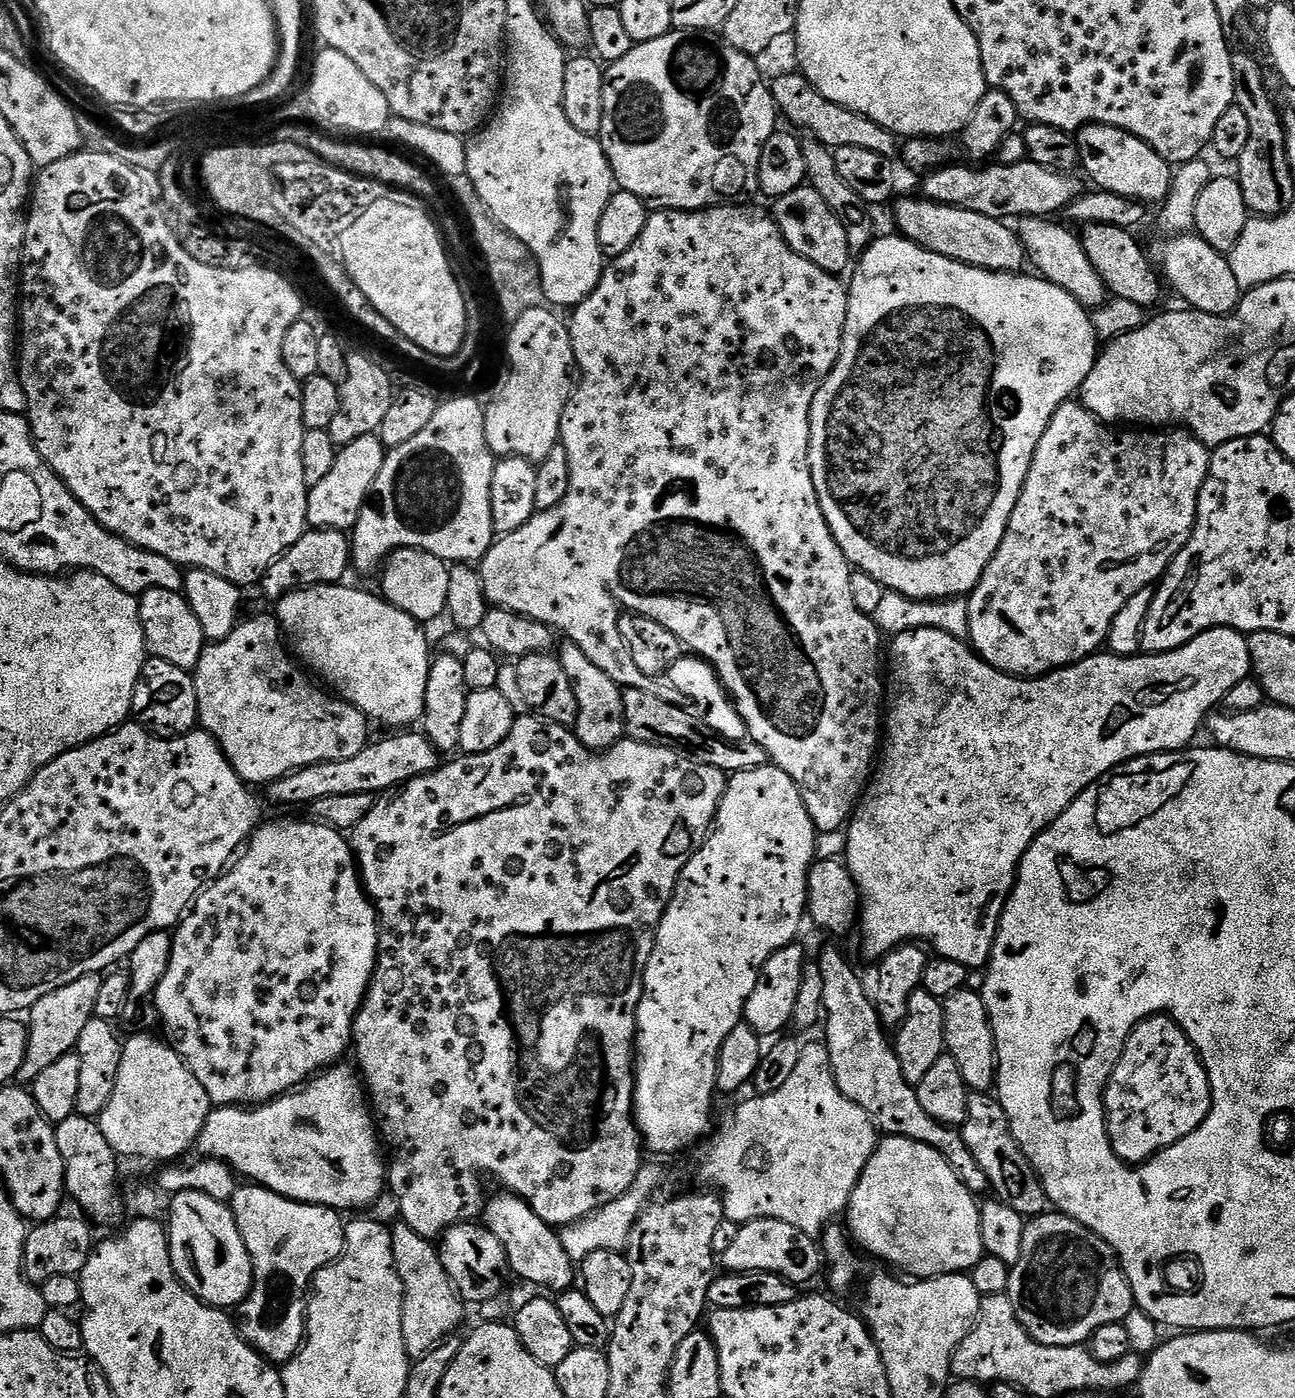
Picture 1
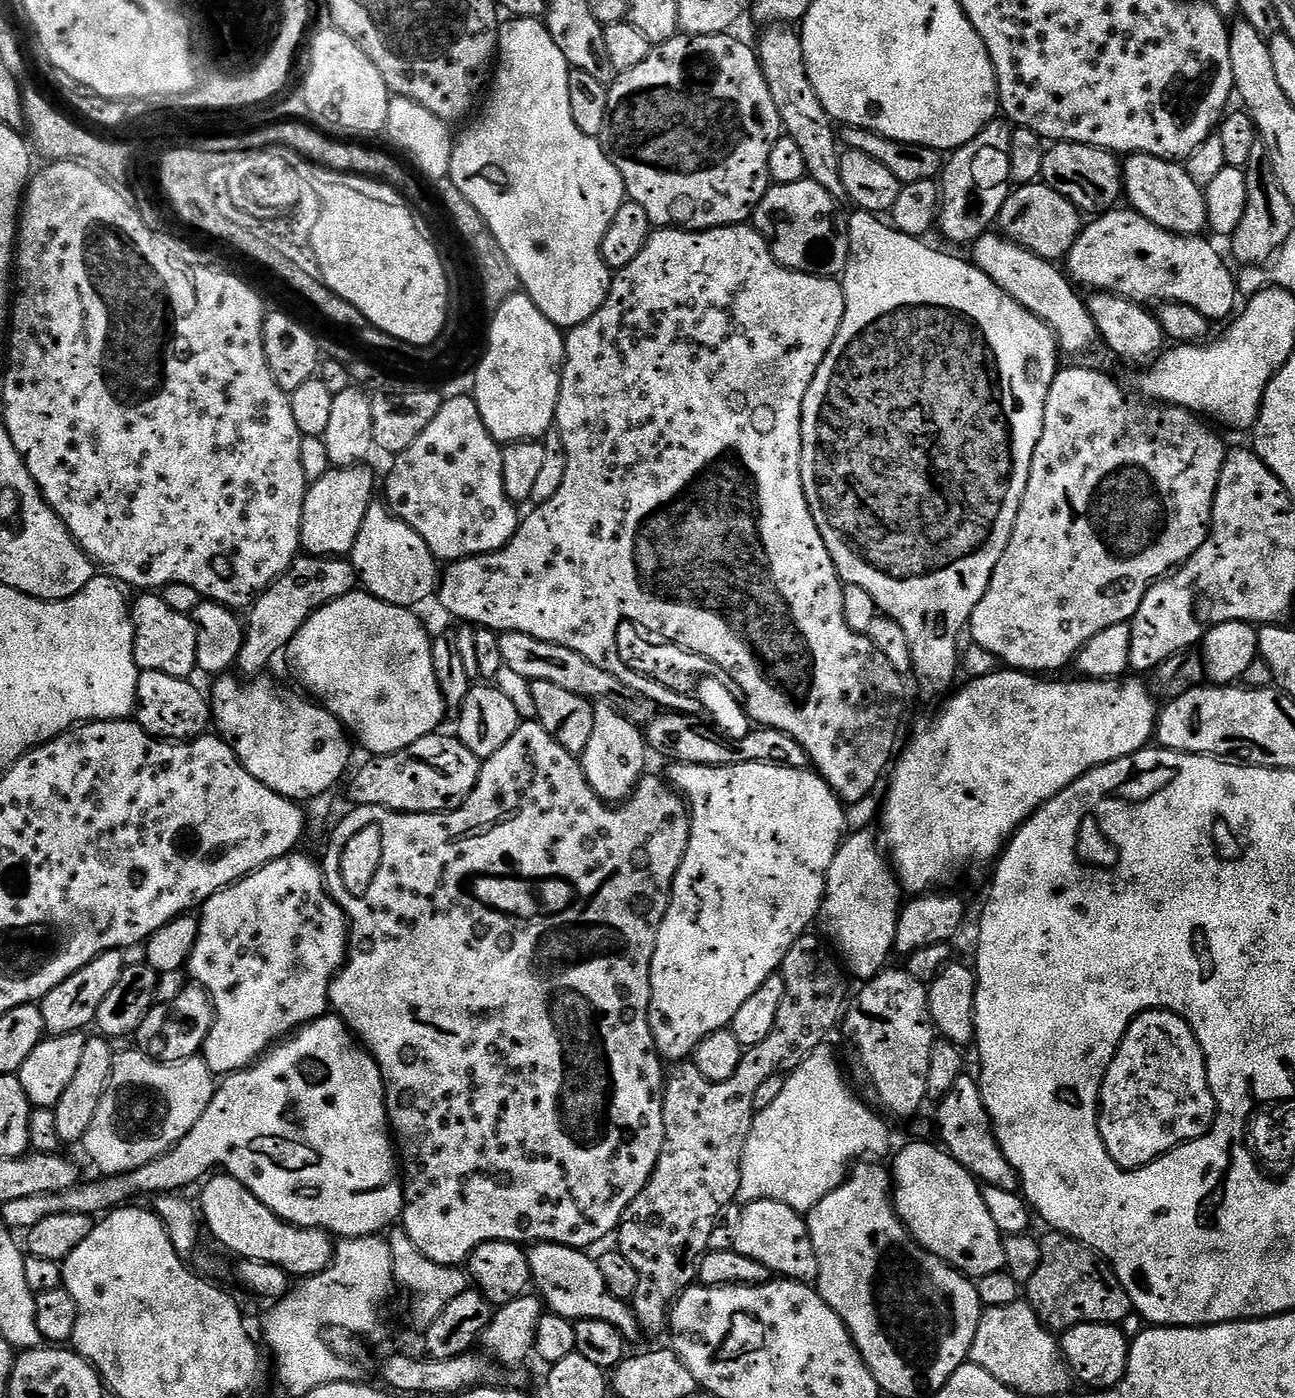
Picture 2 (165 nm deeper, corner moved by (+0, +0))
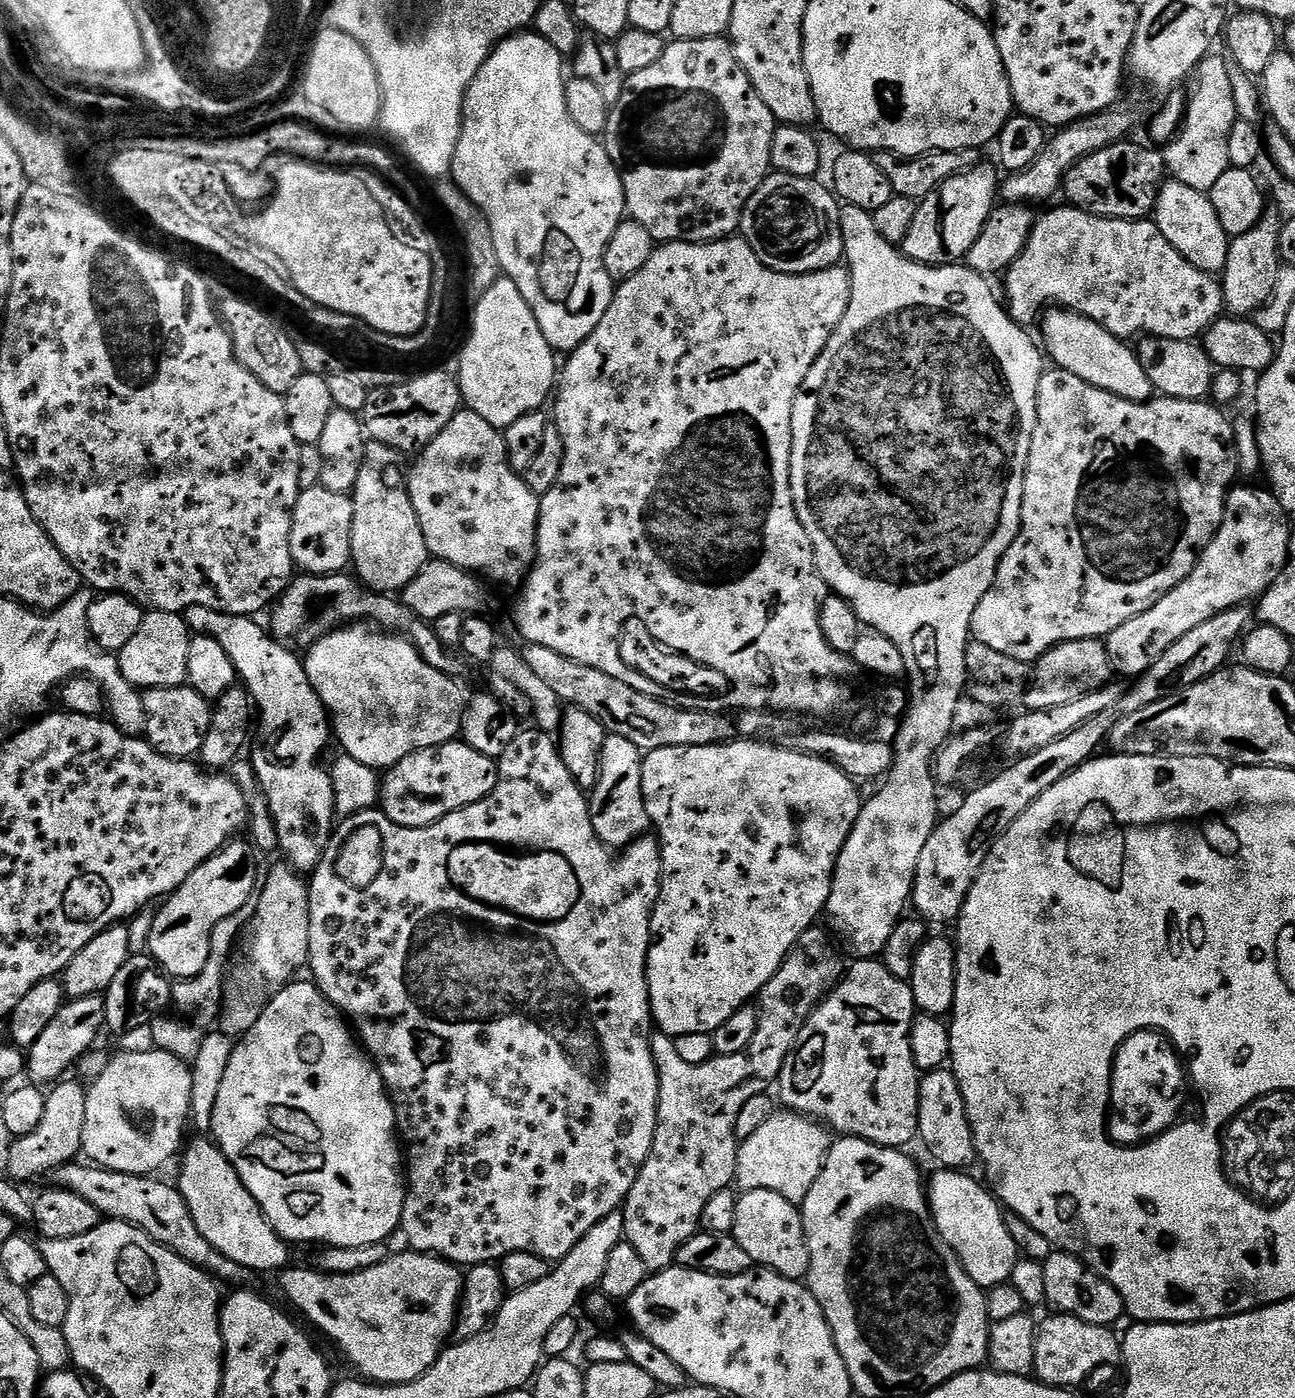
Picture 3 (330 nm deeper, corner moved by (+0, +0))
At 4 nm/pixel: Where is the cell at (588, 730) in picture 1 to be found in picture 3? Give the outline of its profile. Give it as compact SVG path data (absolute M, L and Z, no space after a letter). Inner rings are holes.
M615 734L606 738L602 748L598 782L590 793L590 811L596 836L610 849L623 850L649 831L650 821L642 794L643 765L642 750L634 746L630 738Z

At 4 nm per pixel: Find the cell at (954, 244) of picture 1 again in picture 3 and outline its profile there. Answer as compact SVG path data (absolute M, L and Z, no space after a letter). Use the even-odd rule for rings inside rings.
M1059 306L1049 307L1043 313L1042 324L1043 320L1044 344L1042 340L1042 348L1046 353L1047 359L1055 367L1060 368L1064 372L1074 374L1074 378L1082 378L1082 382L1090 382L1090 386L1098 386L1110 394L1118 394L1127 400L1153 399L1154 389L1139 356L1136 355L1131 347L1127 348L1124 345L1127 343L1121 337L1110 334L1110 330L1106 330L1098 322L1086 318L1081 312L1070 312L1068 309Z

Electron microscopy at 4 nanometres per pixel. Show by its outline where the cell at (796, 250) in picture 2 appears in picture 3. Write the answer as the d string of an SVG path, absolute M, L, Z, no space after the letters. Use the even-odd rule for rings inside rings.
M773 171L746 202L739 235L770 270L801 276L835 268L844 255L840 225L841 201L816 178L798 178Z

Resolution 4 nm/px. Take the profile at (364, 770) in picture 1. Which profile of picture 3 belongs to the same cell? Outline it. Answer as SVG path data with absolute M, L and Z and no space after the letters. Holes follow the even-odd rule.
M457 738L442 746L418 750L387 769L380 781L378 808L398 826L430 826L446 818L446 814L482 802L482 798L492 793L499 777L500 770L493 757L474 750L474 746Z

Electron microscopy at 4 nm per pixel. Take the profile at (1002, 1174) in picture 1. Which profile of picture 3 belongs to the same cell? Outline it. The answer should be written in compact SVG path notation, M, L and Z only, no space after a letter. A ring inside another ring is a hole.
M945 1066L943 1068L936 1068L933 1072L925 1072L920 1077L920 1093L918 1094L918 1130L916 1131L919 1143L924 1143L924 1148L937 1160L939 1167L944 1170L968 1170L973 1163L977 1163L978 1157L976 1155L976 1143L974 1142L974 1134L970 1126L970 1118L966 1114L966 1102L962 1098L962 1090L958 1086L958 1078L952 1073L951 1067Z

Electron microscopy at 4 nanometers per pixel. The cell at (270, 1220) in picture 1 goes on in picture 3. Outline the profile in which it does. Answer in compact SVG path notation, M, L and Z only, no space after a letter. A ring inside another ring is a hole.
M208 1138L190 1144L182 1152L184 1165L180 1168L178 1187L182 1198L186 1198L186 1206L190 1206L198 1230L202 1230L202 1238L206 1238L214 1250L226 1254L226 1258L238 1262L238 1266L252 1269L253 1273L275 1273L283 1269L289 1263L289 1245L272 1229L224 1151Z

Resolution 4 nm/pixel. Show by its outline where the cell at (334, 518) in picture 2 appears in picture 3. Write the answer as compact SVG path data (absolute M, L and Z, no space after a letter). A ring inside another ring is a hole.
M326 486L303 489L292 506L290 554L293 565L310 576L344 572L352 559L353 522L354 506L349 493L335 492Z

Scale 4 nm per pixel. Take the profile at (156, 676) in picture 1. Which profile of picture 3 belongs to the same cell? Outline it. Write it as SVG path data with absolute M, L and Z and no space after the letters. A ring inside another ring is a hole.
M190 687L145 688L142 706L146 710L146 739L162 754L179 760L195 757L206 742L206 730L210 730L212 704L202 694Z

